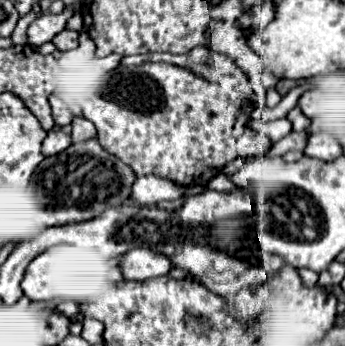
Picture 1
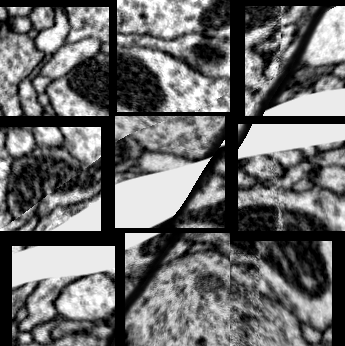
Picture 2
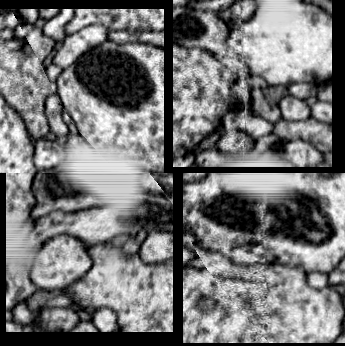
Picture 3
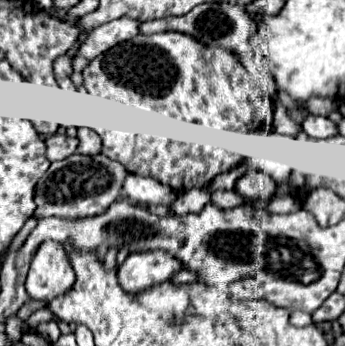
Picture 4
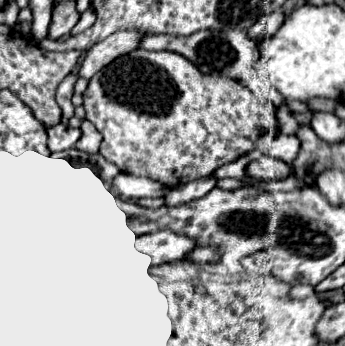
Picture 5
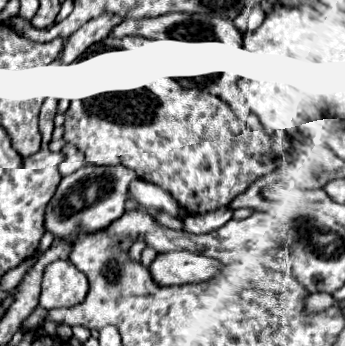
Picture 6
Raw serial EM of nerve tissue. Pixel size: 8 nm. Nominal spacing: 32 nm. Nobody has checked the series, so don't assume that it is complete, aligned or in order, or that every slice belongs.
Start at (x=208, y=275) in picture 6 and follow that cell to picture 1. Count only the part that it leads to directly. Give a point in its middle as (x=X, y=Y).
(x=141, y=264)

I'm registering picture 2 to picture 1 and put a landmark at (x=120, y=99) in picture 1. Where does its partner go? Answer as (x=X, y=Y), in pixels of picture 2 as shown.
(x=97, y=96)

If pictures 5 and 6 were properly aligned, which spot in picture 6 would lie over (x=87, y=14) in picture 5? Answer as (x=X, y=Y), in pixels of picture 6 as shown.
(x=66, y=3)

